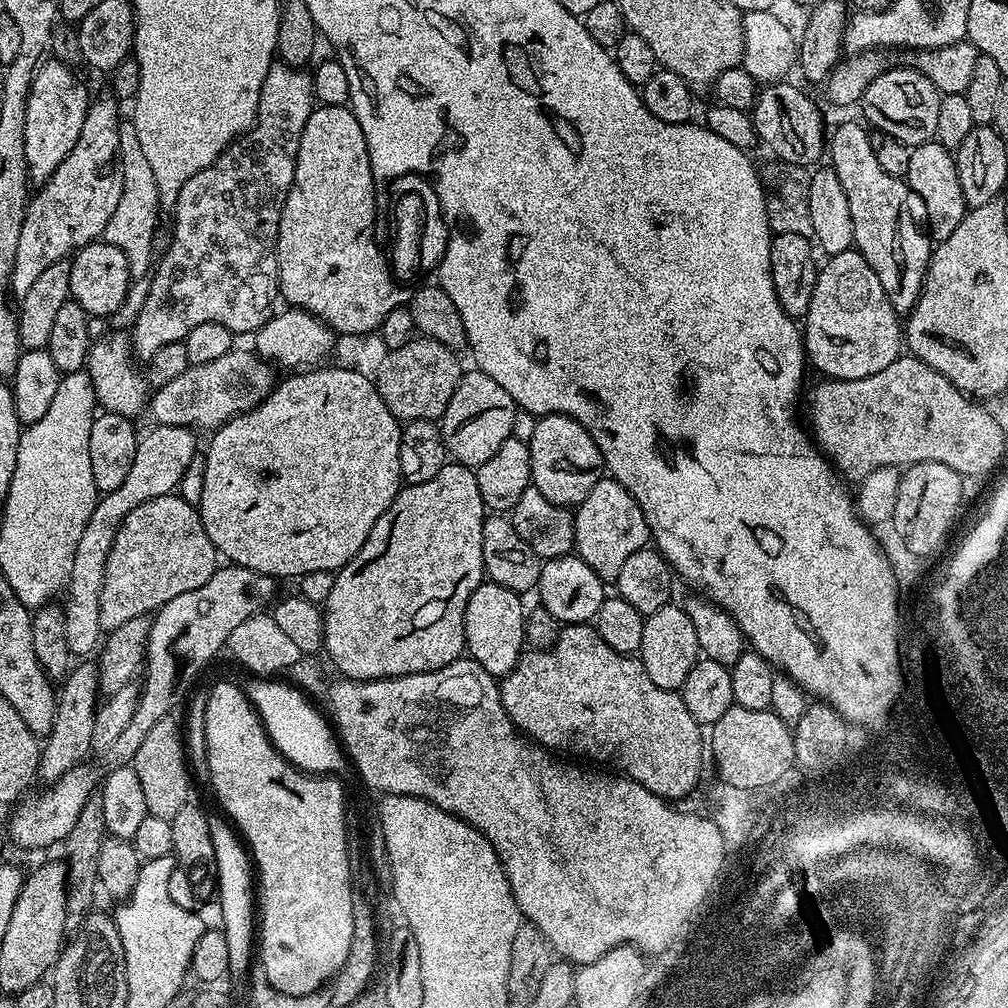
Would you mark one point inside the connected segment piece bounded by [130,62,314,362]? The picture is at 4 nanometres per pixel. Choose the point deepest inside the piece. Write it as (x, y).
(221, 266)

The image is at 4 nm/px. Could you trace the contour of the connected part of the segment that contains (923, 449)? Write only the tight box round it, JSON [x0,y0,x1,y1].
[808,354,1004,482]

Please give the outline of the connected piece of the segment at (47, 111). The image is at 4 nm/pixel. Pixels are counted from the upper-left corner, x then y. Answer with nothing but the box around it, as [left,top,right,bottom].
[26,58,90,186]

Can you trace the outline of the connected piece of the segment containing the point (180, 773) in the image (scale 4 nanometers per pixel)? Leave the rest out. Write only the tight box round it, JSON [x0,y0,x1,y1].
[130,714,192,820]

